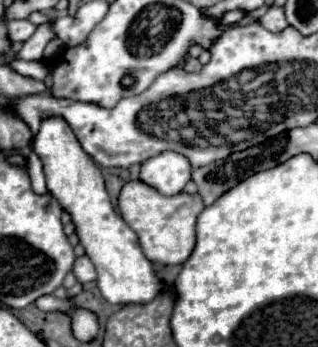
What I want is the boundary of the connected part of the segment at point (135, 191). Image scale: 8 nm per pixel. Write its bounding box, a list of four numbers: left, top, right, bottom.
[118,181,204,265]

